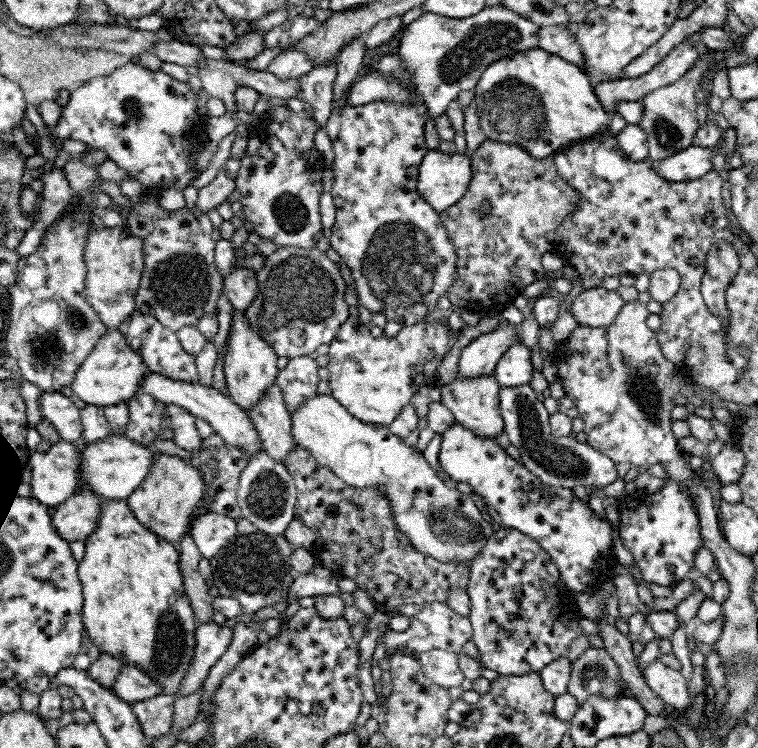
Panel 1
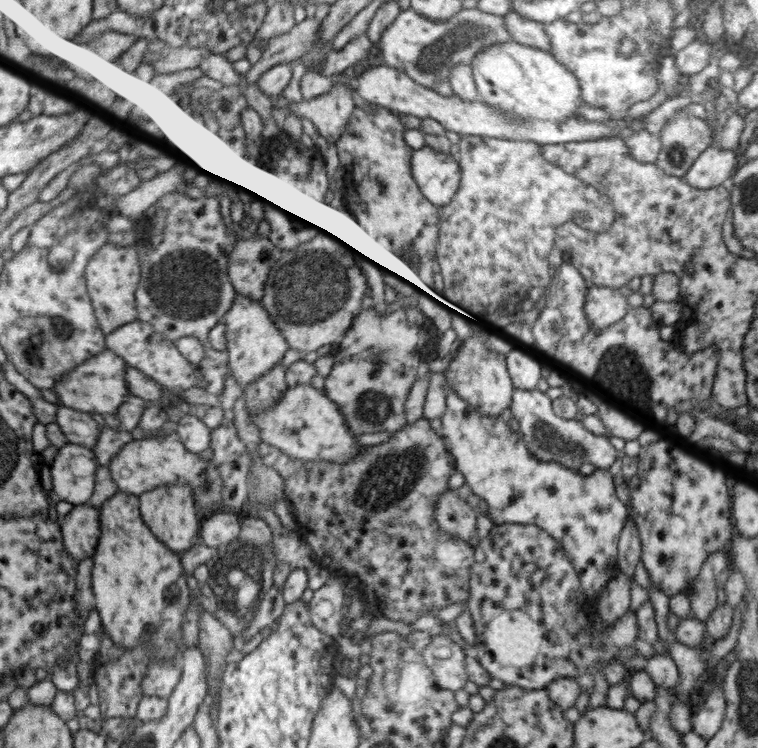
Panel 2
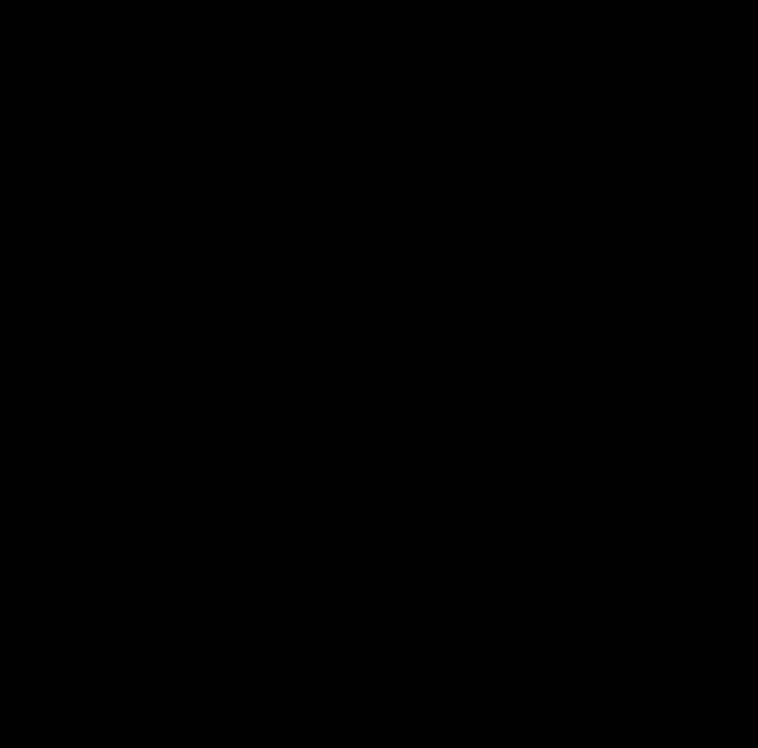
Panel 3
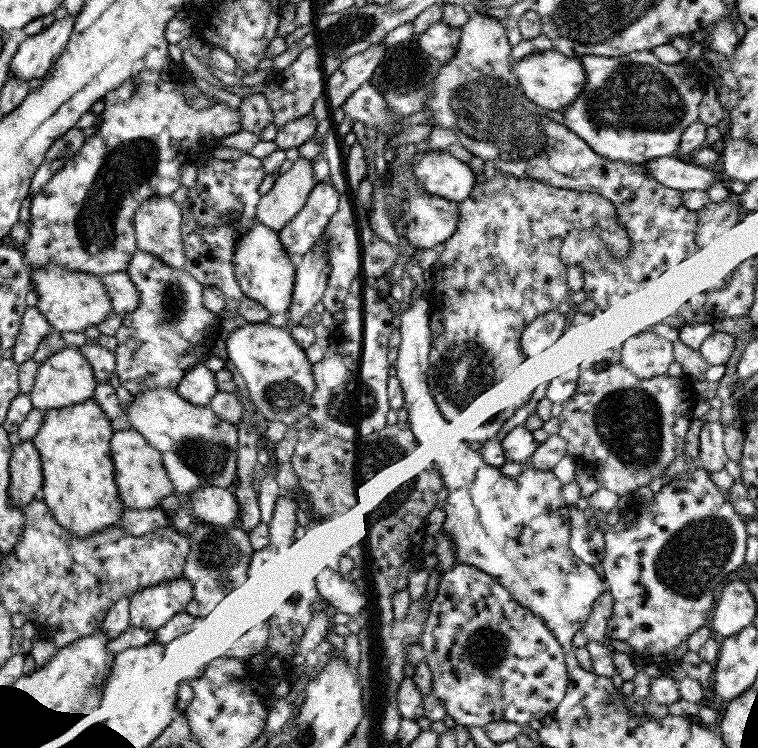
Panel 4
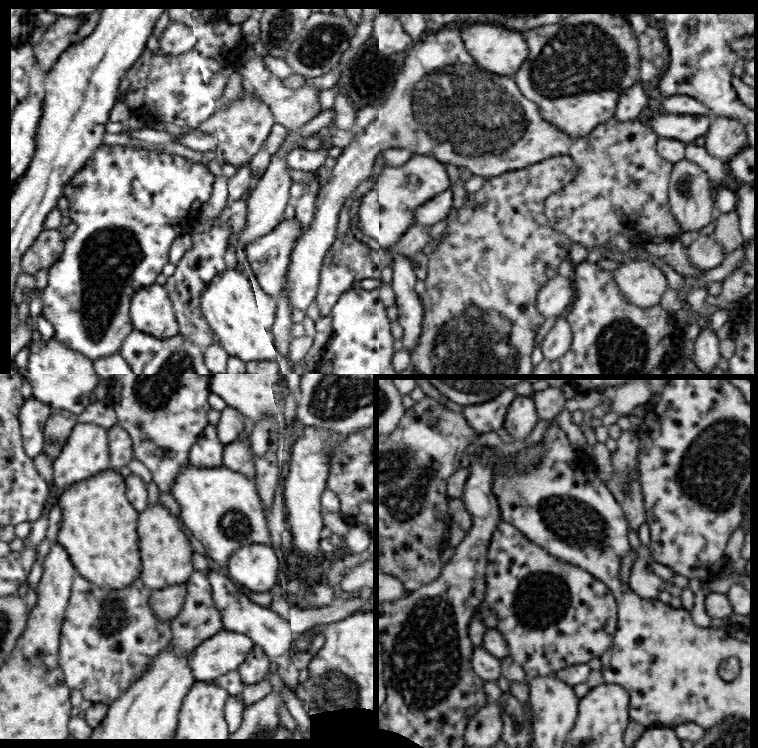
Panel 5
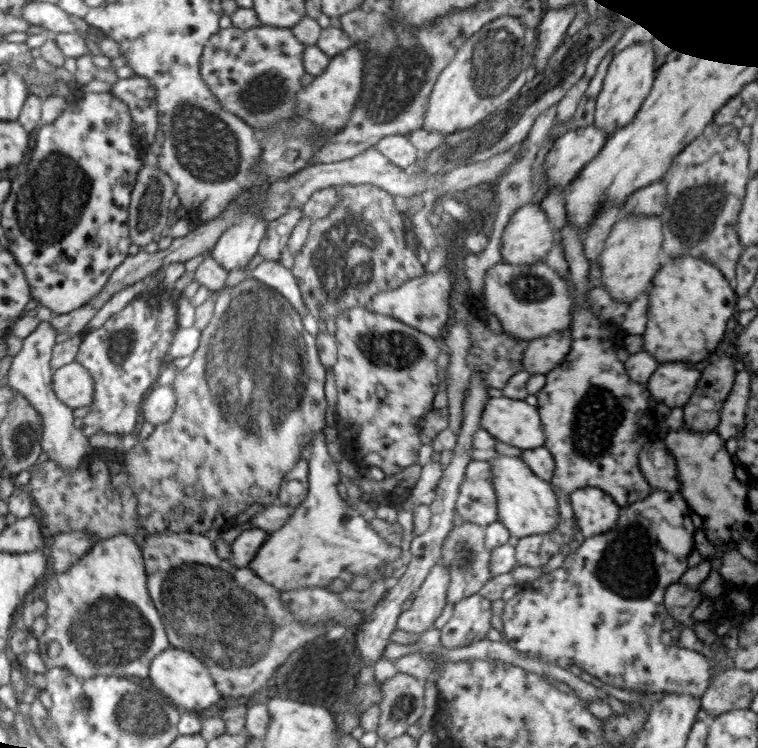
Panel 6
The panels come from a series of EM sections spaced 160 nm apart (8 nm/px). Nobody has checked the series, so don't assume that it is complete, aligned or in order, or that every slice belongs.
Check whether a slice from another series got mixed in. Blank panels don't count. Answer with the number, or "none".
none

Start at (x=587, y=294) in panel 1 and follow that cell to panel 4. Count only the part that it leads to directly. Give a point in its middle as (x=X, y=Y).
(x=647, y=354)

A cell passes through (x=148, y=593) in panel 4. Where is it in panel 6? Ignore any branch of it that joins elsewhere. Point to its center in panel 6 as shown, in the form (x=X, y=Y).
(x=570, y=154)

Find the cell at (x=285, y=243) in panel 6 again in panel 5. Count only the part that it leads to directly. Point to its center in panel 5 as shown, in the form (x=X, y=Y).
(x=430, y=693)

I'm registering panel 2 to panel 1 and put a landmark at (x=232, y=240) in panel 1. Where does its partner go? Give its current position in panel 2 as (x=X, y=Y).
(x=239, y=245)

